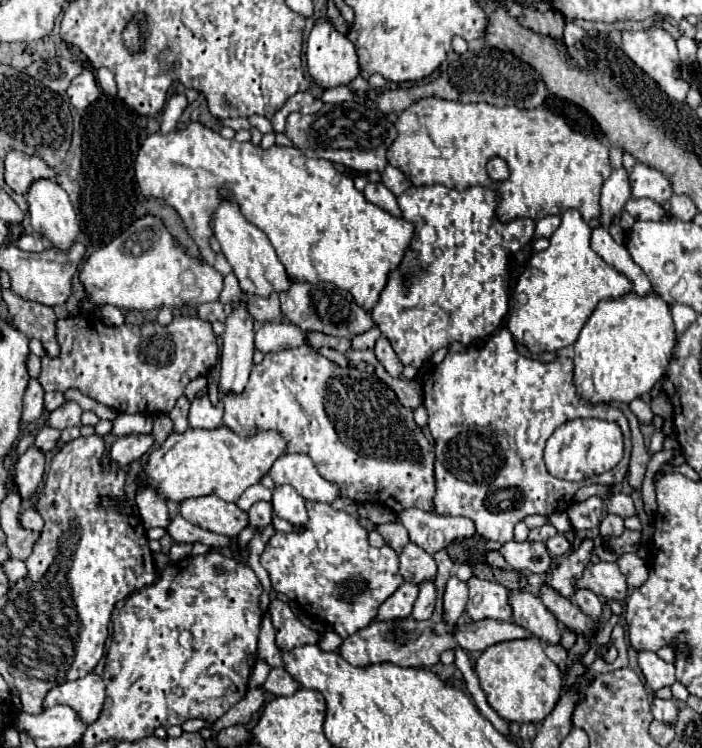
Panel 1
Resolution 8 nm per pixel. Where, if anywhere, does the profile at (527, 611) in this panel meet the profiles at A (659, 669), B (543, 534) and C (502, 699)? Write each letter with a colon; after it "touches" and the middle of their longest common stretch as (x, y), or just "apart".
A: apart
B: apart
C: touches (538, 638)

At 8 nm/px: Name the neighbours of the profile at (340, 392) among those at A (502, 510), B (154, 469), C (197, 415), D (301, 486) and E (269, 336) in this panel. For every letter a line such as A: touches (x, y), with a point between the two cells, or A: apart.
A: touches (434, 477)
B: touches (256, 433)
C: touches (222, 414)
D: touches (317, 469)
E: touches (286, 348)

